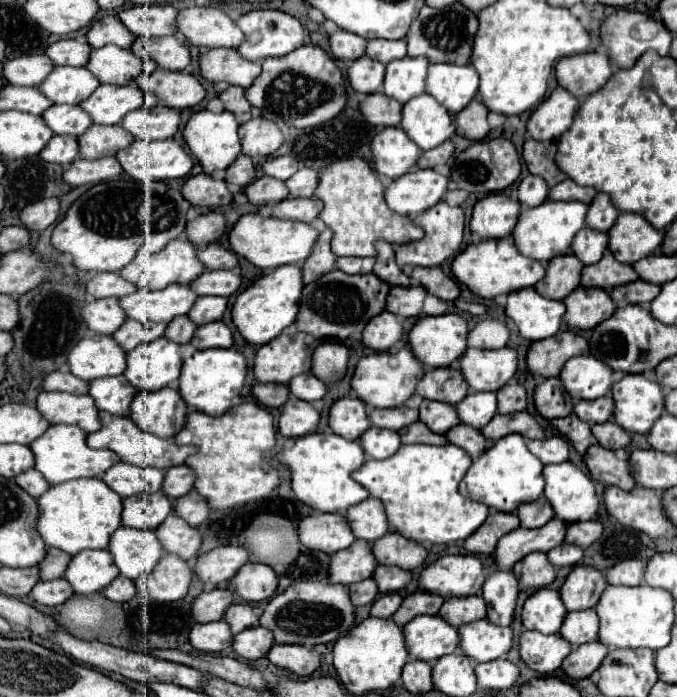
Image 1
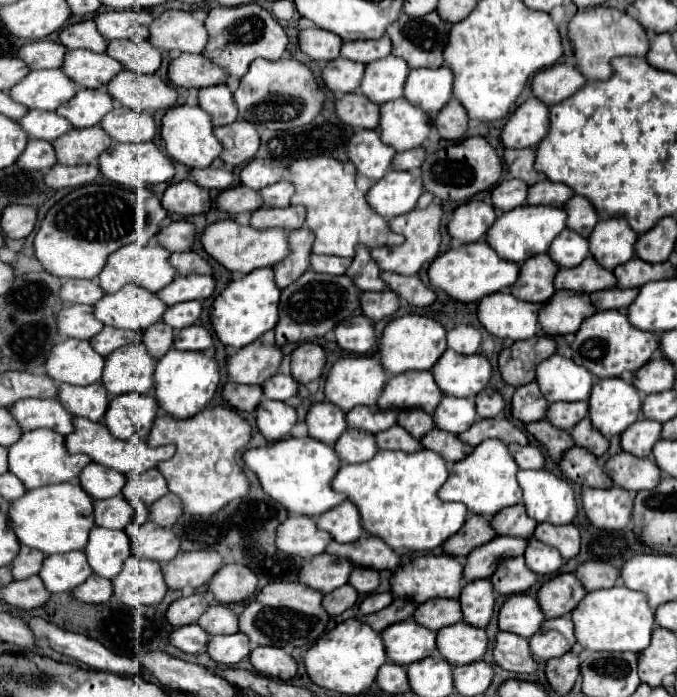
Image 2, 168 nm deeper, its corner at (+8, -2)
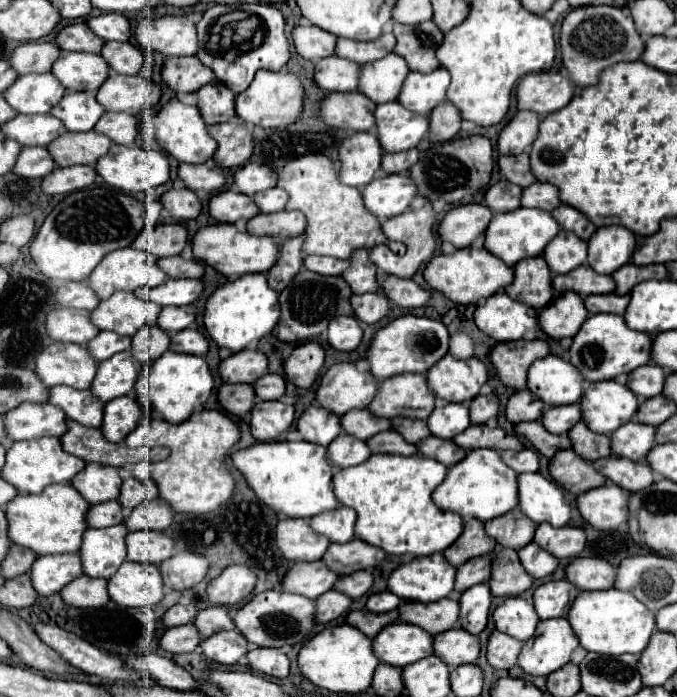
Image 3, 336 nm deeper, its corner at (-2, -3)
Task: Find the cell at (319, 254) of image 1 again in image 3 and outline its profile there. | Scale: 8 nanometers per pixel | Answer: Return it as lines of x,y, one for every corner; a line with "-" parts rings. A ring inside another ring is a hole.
303,235
293,237
281,245
279,261
267,273
269,285
275,291
283,291
289,285
289,281
293,281
295,273
299,273
301,267
303,267

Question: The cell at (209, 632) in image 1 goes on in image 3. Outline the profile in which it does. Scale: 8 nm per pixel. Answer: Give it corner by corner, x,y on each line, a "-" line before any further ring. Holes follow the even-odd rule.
183,625
167,629
161,637
161,647
169,653
191,653
201,645
201,641
201,633
195,625

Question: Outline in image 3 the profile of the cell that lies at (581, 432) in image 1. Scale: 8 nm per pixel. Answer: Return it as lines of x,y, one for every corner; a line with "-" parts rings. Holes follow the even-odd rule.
531,421
531,423
519,423
515,427
515,431
523,437
527,437
541,455
545,455
547,459
553,457
557,451
561,449
573,449
573,441
567,435
553,435
549,433
541,421

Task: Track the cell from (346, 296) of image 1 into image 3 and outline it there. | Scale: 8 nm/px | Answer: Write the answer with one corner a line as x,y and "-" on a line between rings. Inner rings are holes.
305,257
305,267
297,273
297,277
287,285
287,289
279,295
281,319
273,329
273,335
285,343
301,343
311,337
317,337
327,331
327,323
335,317
353,315
351,309
351,287
343,283
343,277
325,277
325,275
341,275
347,269
349,261
341,261
335,257
-
311,269
311,271
309,271
-
315,271
315,273
313,273

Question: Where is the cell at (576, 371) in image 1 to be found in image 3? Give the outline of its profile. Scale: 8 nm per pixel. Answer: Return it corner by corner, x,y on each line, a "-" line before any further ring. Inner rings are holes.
549,355
529,369
529,389
547,405
579,403
583,397
583,375
569,361

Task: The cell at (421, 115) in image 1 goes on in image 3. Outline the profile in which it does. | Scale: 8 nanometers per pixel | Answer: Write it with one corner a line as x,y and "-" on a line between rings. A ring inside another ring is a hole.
399,101
379,105
375,109
375,119
379,141
387,153
417,147
429,129
427,115
417,115
399,105

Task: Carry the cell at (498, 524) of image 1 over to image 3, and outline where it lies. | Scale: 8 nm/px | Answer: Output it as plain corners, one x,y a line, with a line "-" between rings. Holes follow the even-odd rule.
469,519
463,527
463,533
455,541
455,545
447,547
443,555
453,567
461,567
465,561
469,561
473,557
491,553
495,549
495,545
497,545
497,541
485,533
483,523
479,519

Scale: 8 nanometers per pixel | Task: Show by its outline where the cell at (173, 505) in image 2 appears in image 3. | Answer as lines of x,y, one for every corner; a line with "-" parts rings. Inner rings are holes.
155,499
149,503
143,503
135,507
127,519
125,525
129,531
139,531
139,529
153,529
153,531
163,531
171,525
173,521
173,509
167,505
163,499

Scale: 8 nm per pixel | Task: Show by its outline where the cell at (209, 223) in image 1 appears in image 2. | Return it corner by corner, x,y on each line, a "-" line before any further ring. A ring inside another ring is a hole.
187,220
169,222
167,226
161,226
161,230
155,234
155,240
169,252
187,252
195,240
195,226

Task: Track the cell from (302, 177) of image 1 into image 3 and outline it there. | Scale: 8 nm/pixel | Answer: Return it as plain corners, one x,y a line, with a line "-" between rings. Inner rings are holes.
279,187
267,189
263,193
255,195
255,203
259,205
261,213
275,213
275,211
283,211
287,205
287,193

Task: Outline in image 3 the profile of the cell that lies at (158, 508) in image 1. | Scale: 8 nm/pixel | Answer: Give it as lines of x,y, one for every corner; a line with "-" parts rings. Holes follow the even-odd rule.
105,501
91,505
91,511
87,513
87,525
89,527
111,527
125,521
125,511
119,505
119,501

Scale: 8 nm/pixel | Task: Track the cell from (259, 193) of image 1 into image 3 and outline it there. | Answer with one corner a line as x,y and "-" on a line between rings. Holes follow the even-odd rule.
223,191
211,197
209,213
221,223
235,223
237,219
251,219
259,215
259,207
255,207
255,201
245,193

